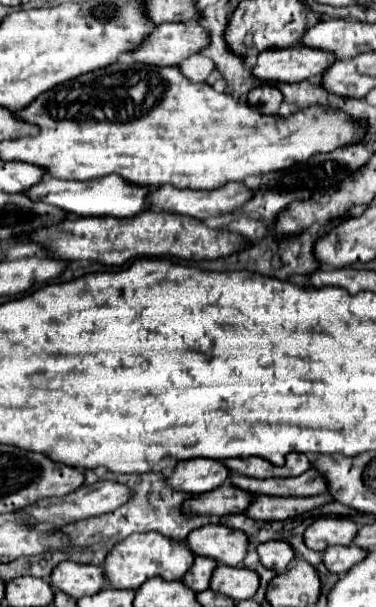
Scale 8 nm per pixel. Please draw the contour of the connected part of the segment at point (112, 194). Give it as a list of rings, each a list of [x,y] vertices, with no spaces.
[[[46,175],[42,181],[38,181],[26,191],[26,195],[34,197],[34,201],[46,201],[48,205],[54,205],[64,213],[76,217],[104,217],[104,215],[134,217],[146,209],[148,193],[150,193],[148,187],[130,185],[128,181],[122,181],[122,177],[118,175],[106,175],[94,181],[62,181]]]

